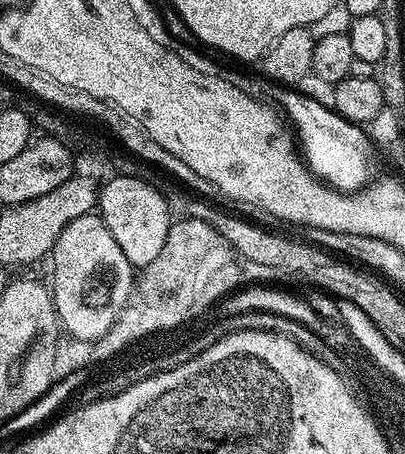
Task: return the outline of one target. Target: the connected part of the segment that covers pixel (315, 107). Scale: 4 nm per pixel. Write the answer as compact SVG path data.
M269 80L261 86L264 97L283 107L282 113L291 123L301 156L308 169L327 185L343 193L355 193L374 181L377 172L378 149L370 133L360 124L345 120L333 108L327 107L315 97L299 91L299 88L274 84Z

